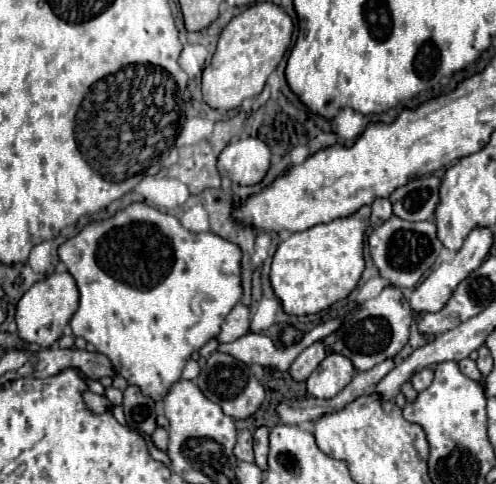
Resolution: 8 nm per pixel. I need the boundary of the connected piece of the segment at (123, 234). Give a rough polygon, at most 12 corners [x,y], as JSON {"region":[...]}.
{"region":[[145,203],[59,245],[69,325],[161,401],[241,249]]}

